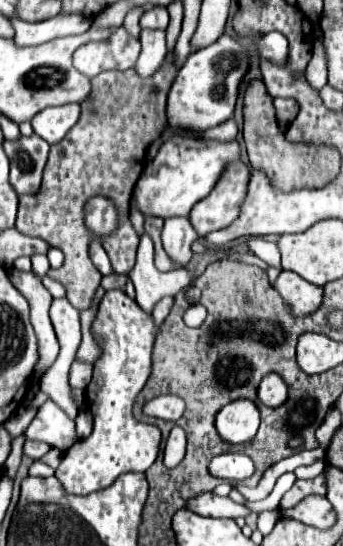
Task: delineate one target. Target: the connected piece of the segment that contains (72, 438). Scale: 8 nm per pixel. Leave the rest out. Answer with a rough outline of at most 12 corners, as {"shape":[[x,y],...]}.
{"shape":[[49,398],[25,439],[65,452],[77,441],[75,421]]}

